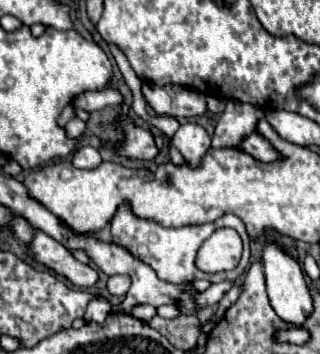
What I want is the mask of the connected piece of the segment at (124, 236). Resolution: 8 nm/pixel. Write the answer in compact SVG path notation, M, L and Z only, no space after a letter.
M121 205L117 209L117 215L111 219L111 233L113 233L113 243L115 245L121 245L125 247L129 253L133 253L137 259L141 259L143 263L147 263L155 273L157 277L161 277L163 281L169 281L169 283L189 283L189 281L195 281L195 279L209 279L211 283L217 283L217 281L223 281L223 279L229 279L231 273L217 273L217 275L209 275L209 273L203 273L201 269L197 269L195 265L195 257L197 257L197 251L199 247L203 245L203 241L213 235L217 229L221 227L231 227L231 229L237 229L237 233L241 235L243 239L243 259L239 261L239 267L237 267L237 275L245 271L247 267L247 261L249 261L249 235L245 231L245 225L239 217L235 215L223 215L219 217L217 221L213 223L205 223L205 225L187 225L187 227L179 227L179 229L167 229L167 227L161 227L153 221L147 221L147 219L137 219L127 205Z

